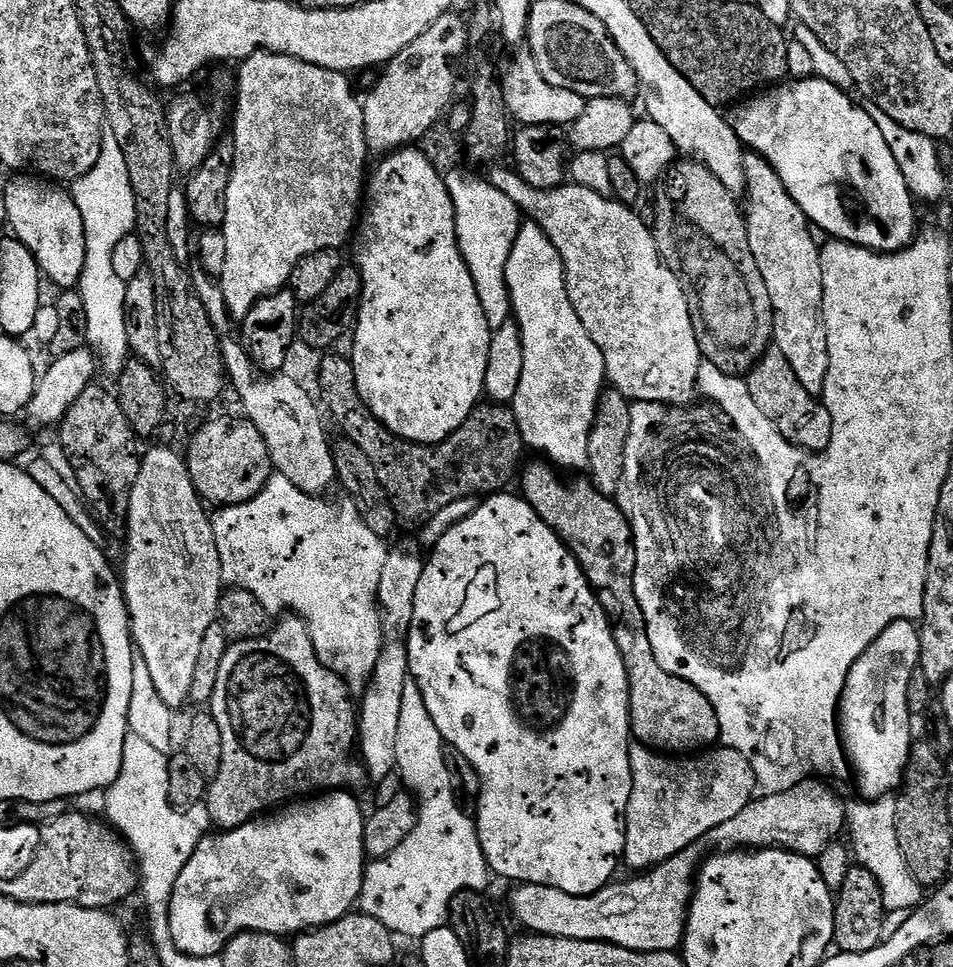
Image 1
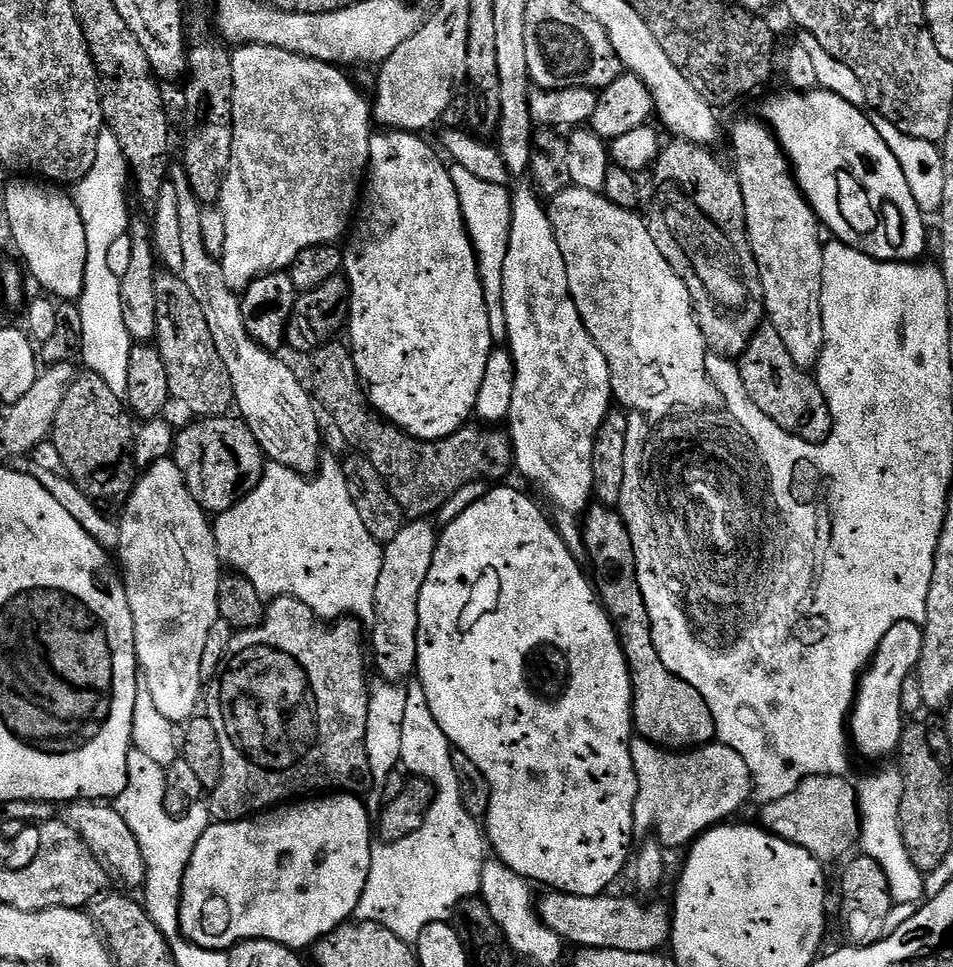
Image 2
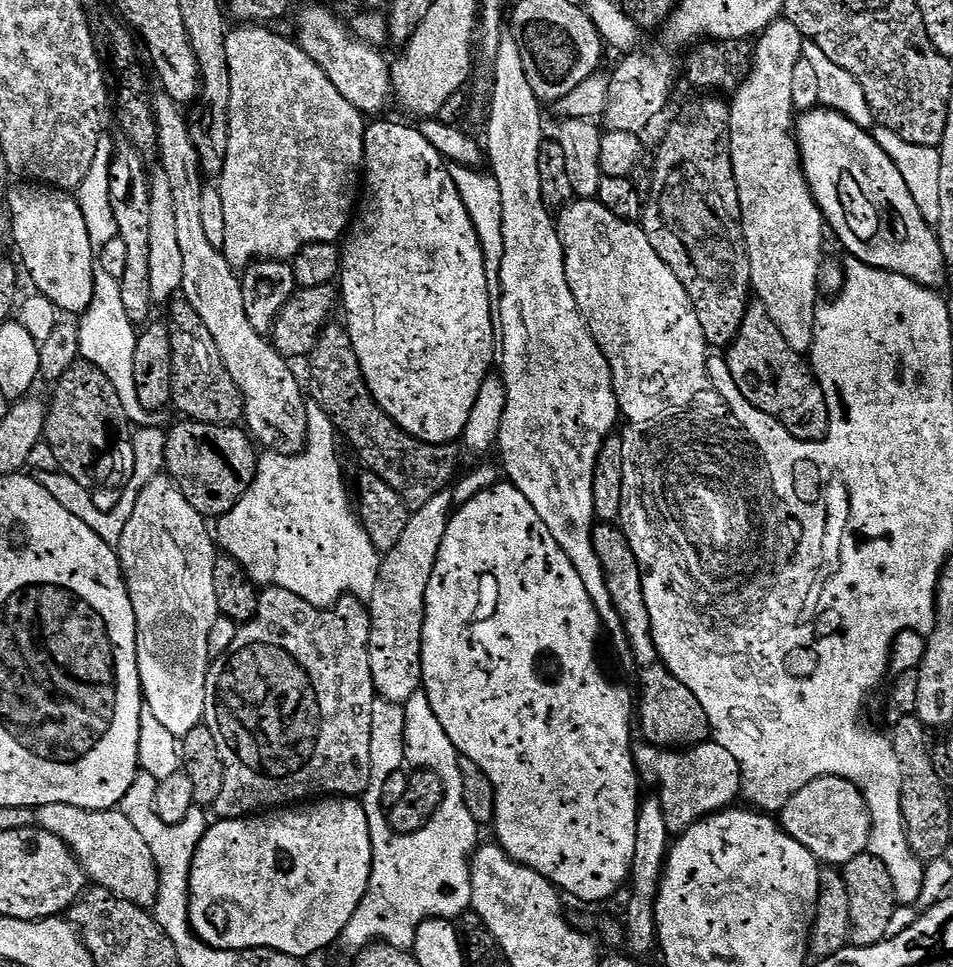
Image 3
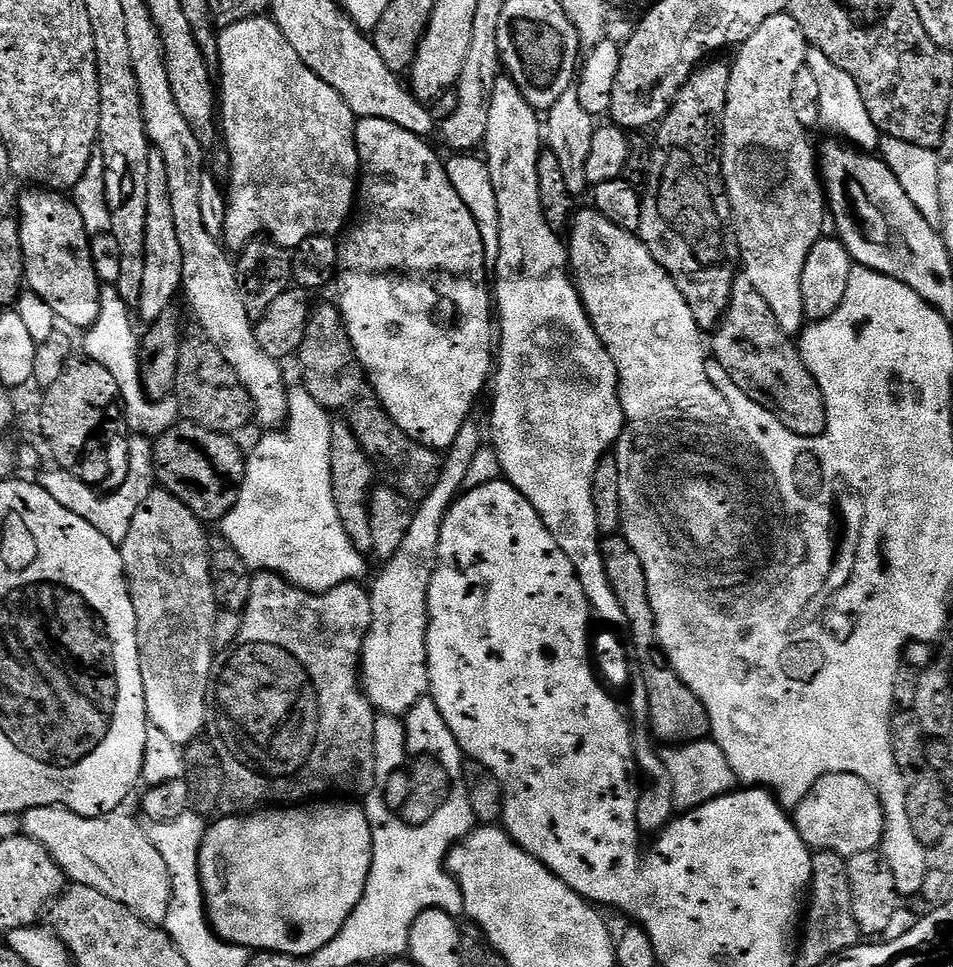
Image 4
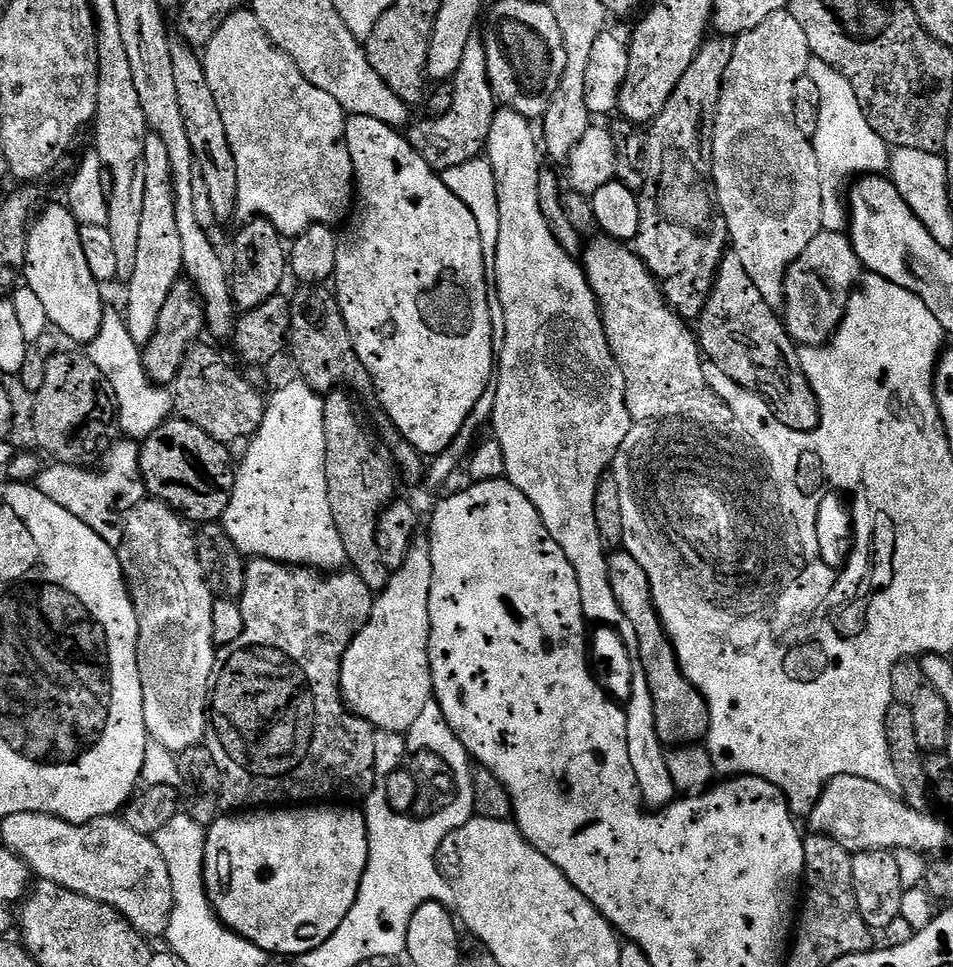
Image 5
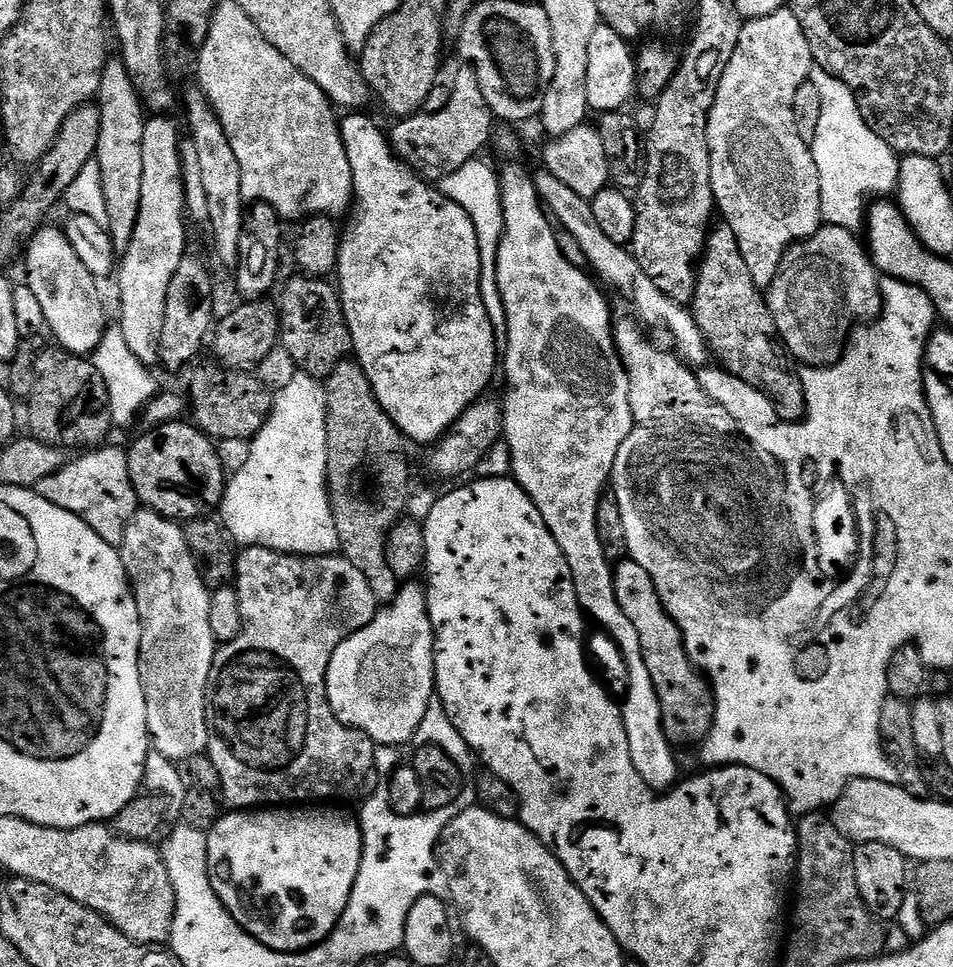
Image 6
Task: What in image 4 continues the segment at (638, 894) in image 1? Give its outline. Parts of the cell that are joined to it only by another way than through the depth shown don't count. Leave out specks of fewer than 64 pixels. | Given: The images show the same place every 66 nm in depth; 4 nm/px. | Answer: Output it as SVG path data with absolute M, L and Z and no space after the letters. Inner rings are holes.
M826 774L818 778L810 794L796 805L794 823L809 849L833 852L845 858L877 851L884 838L884 811L878 794L858 774Z

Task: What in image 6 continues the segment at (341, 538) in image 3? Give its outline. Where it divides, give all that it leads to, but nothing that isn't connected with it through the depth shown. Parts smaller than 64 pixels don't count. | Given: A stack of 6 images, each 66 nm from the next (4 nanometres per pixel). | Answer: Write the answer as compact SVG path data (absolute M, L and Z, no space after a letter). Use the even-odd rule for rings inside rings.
M301 371L295 375L285 382L281 392L275 393L266 426L262 426L260 433L247 445L248 461L233 476L231 473L218 516L229 537L245 548L263 546L295 556L331 556L340 552L340 543L328 494L326 390L315 376L307 376Z

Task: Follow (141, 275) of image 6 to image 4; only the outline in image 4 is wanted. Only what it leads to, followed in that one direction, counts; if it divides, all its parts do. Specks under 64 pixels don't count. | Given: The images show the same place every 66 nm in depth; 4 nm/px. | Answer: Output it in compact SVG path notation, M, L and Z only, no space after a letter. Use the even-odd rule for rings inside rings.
M155 150L150 154L148 173L146 174L146 254L144 255L146 270L142 277L142 294L138 311L144 322L151 322L158 318L158 314L173 307L172 299L181 291L182 278L182 246L178 246L178 233L174 230L174 214L170 207L170 182L166 182L166 165L162 162L162 154Z

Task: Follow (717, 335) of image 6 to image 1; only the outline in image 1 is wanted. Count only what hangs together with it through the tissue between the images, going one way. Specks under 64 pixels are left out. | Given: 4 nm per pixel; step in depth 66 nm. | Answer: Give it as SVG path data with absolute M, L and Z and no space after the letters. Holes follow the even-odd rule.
M774 346L769 348L748 373L746 383L750 398L754 398L754 406L758 406L758 410L770 418L782 438L789 440L796 448L805 448L807 452L827 450L832 437L832 419L828 408L812 396L810 390L805 390L802 382L798 382L798 377L794 375L790 362L786 362L782 350Z

